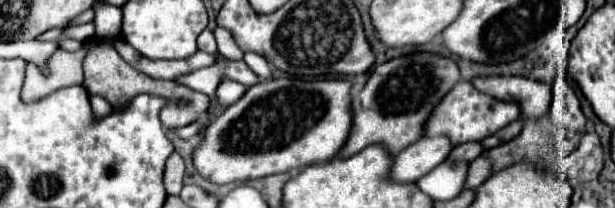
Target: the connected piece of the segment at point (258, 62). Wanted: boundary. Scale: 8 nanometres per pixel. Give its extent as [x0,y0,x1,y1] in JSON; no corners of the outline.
[244,53,272,79]

